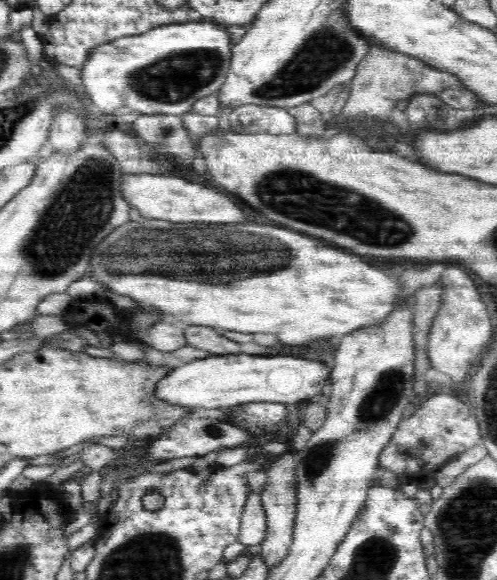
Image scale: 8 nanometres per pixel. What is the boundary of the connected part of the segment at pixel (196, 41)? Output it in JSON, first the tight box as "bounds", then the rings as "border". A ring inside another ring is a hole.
{"bounds":[82,19,233,115],"border":[[[203,19],[154,27],[141,35],[98,44],[82,64],[85,95],[105,114],[182,115],[199,99],[219,93],[230,69],[233,44],[225,25]]]}

